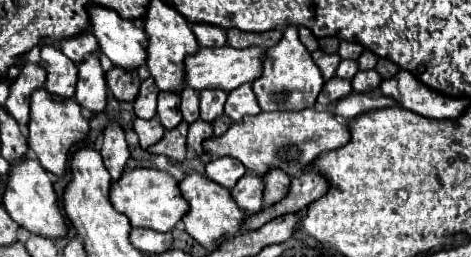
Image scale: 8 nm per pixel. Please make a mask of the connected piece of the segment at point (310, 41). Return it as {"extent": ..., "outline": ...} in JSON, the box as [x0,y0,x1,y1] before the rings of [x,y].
{"extent":[298,27,318,53],"outline":[[[298,27],[298,31],[300,31],[300,41],[304,43],[304,47],[306,47],[310,53],[318,51],[318,41],[316,41],[316,37],[310,33],[310,29]]]}

